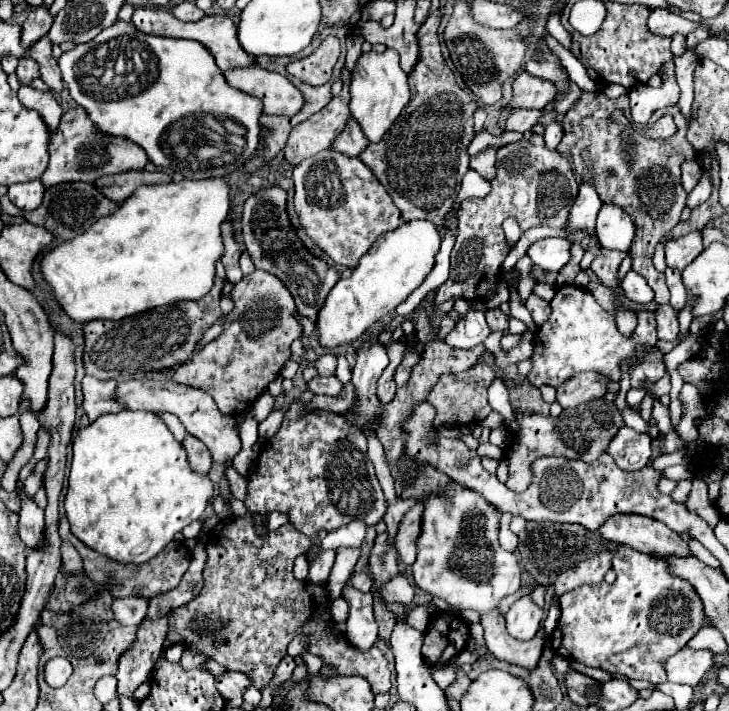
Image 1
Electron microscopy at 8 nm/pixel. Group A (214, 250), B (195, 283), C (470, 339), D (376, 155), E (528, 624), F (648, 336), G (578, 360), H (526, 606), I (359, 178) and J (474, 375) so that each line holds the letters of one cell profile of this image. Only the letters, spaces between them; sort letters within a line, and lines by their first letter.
A B
C
D
E H
F G
I
J

